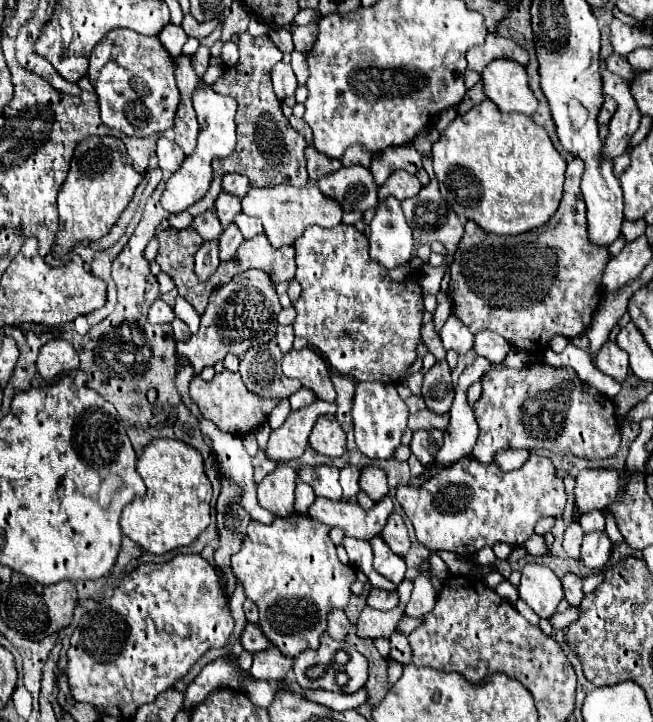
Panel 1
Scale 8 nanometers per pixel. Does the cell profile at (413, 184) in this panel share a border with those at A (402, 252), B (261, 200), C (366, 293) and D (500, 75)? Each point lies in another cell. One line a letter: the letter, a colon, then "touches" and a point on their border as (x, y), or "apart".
A: touches (391, 195)
B: apart
C: apart
D: apart

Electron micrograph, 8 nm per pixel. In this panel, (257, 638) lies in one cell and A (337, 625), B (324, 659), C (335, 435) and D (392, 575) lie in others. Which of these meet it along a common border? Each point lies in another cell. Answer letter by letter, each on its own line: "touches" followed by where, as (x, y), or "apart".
A: apart
B: apart
C: apart
D: apart

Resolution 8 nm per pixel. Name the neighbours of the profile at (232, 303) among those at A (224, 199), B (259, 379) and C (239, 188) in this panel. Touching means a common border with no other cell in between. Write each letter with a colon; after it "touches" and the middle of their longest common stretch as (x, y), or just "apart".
A: apart
B: touches (257, 344)
C: apart

